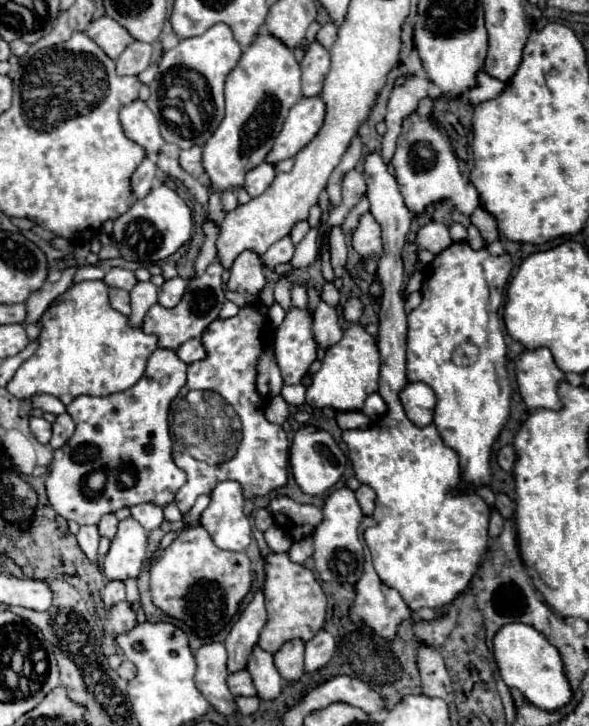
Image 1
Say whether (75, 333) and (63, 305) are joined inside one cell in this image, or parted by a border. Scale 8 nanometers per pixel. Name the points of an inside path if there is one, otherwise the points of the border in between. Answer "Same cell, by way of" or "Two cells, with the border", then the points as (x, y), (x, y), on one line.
Same cell, by way of (70, 317)

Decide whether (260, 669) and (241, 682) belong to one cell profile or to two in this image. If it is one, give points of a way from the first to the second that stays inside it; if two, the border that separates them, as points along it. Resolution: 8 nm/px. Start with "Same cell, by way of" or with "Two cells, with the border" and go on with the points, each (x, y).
Two cells, with the border (246, 669), (251, 674), (255, 689), (257, 690), (257, 696)

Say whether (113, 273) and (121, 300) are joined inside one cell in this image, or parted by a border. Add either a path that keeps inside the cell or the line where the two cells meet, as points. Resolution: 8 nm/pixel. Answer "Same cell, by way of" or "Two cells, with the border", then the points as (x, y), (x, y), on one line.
Two cells, with the border (109, 287), (119, 288), (122, 290), (126, 290), (126, 292), (130, 293)

